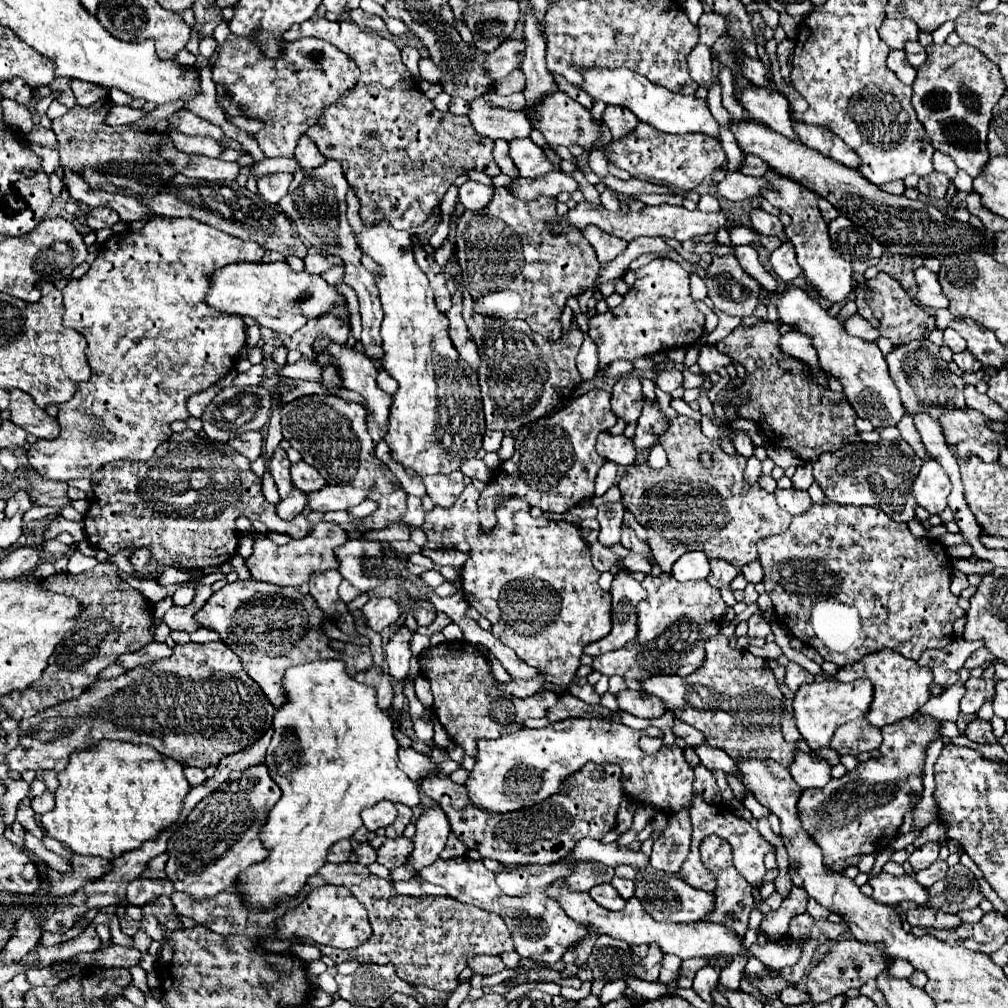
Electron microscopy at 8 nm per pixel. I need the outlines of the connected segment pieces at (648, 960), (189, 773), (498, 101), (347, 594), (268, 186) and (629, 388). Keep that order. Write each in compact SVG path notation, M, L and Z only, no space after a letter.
M599 936L587 964L593 970L593 976L597 980L603 978L605 982L623 978L625 974L635 974L641 980L647 980L647 976L651 974L653 980L657 980L661 960L663 952L655 944L649 944L649 952L645 958L639 958L631 954L627 942L613 940L609 936Z
M185 768L185 778L187 778L187 782L191 786L199 786L199 784L203 784L207 780L207 776L205 776L205 772L201 768Z
M493 90L489 92L489 98L495 106L505 106L505 108L511 108L511 110L523 110L525 106L525 98L523 94L521 96L497 96Z
M343 580L338 589L340 598L347 604L354 600L359 594L359 592L355 587L353 587L348 581Z
M273 172L273 174L261 176L257 180L257 190L265 202L275 206L287 194L291 178L293 178L293 174L289 174L289 172Z
M619 378L611 390L611 408L617 418L637 422L643 408L643 390L639 378Z

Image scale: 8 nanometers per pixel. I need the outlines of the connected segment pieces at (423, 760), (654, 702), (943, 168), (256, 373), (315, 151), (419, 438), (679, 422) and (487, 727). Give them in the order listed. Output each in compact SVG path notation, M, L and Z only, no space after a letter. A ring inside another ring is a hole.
M399 748L399 768L409 774L409 778L413 778L415 782L419 776L437 770L427 756L415 752L413 748Z
M621 690L615 694L619 710L629 712L637 718L659 718L665 714L665 706L659 698L645 694L645 692L637 692L637 690Z
M935 152L933 154L933 164L935 164L935 170L937 172L945 172L951 180L955 178L955 174L957 174L957 166L955 166L955 162L947 156L947 154L943 154L943 152Z
M257 364L257 366L251 366L251 370L247 372L239 372L233 380L235 386L257 386L263 378L263 364Z
M307 134L301 136L301 140L297 144L297 150L295 150L295 158L299 160L301 168L305 168L305 170L317 168L325 162L323 154L319 154L319 148L315 146L315 142L311 142L311 138L307 138Z
M381 222L377 226L363 226L363 232L357 234L357 242L363 254L369 254L379 266L381 276L375 276L375 284L379 288L381 304L383 304L383 322L381 322L381 336L383 336L383 370L397 380L399 388L393 394L389 424L385 442L391 448L391 454L397 462L401 462L407 472L417 472L421 476L427 474L447 474L459 470L461 462L475 456L481 448L481 438L485 434L485 418L483 418L483 402L477 384L477 374L471 372L467 362L459 358L451 338L449 338L449 320L441 314L433 302L433 290L415 264L411 240L407 232L395 230L389 222Z
M677 416L671 420L669 430L659 438L661 446L667 452L667 466L661 470L651 470L647 464L641 466L629 466L619 480L619 490L623 494L621 502L623 506L635 516L635 520L647 530L649 538L649 548L661 566L663 572L671 572L671 566L675 560L689 552L689 550L703 550L709 558L721 558L733 564L737 570L757 558L755 544L759 538L767 534L781 534L789 528L791 524L791 514L781 510L775 502L775 496L765 492L759 484L747 484L743 478L743 470L747 460L739 454L725 454L719 446L717 440L709 440L703 432L697 420L687 418L687 416ZM703 450L709 450L713 454L713 466L703 468L699 462L699 454ZM645 492L685 492L685 494L669 494L669 496L655 496L655 494L645 494Z
M461 640L461 642L443 642L431 646L419 656L421 674L431 682L435 696L433 712L443 724L451 742L459 744L467 756L477 756L477 740L493 740L511 732L517 732L527 718L543 718L547 710L557 702L557 694L541 692L531 698L513 698L511 694L501 694L495 688L495 678L489 672L489 662L485 654Z

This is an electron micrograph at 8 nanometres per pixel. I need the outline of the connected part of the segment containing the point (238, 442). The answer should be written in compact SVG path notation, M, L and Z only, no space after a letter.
M245 432L245 434L235 436L229 442L229 446L233 446L235 452L243 454L249 462L255 462L263 450L263 436L261 436L261 432Z

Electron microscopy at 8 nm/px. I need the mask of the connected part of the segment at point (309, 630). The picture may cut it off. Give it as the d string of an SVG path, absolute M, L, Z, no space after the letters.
M237 580L233 584L225 584L225 588L215 592L195 614L195 622L219 634L221 642L241 658L245 672L261 686L275 708L287 702L287 698L283 698L281 678L285 670L295 664L343 660L349 676L367 672L373 666L369 646L345 644L329 638L323 632L323 624L329 622L329 618L321 612L311 594L303 596L293 586L271 586L255 580Z

